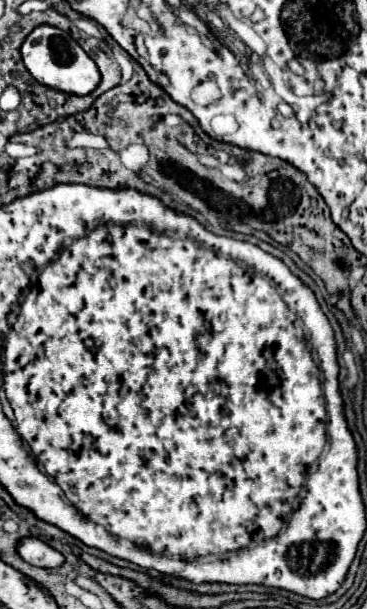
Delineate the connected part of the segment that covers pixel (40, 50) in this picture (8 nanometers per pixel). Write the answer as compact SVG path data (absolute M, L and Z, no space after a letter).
M47 24L37 26L23 42L21 56L23 56L27 70L39 84L65 92L65 94L87 96L101 82L101 72L99 72L97 64L87 56L87 52L77 44L77 40L73 40L67 32L63 32L55 26L47 26Z

